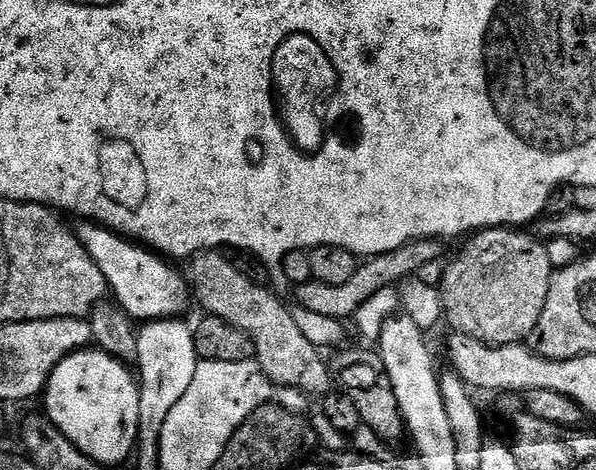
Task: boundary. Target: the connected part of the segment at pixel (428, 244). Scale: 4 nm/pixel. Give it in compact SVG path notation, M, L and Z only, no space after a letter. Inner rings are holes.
M440 239L407 241L404 245L399 245L397 249L385 249L377 257L367 258L363 263L357 264L350 281L342 283L341 286L331 286L330 283L308 279L301 289L299 286L295 290L294 297L297 297L296 301L300 307L343 322L345 319L351 318L362 303L365 303L376 292L383 288L399 286L404 278L411 278L413 275L419 274L419 269L434 264L443 255L444 245L445 242Z

